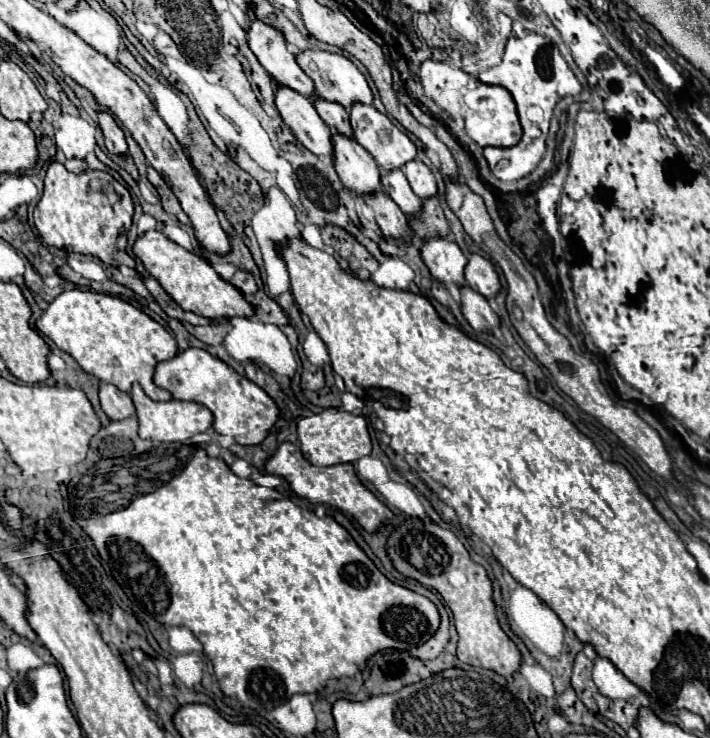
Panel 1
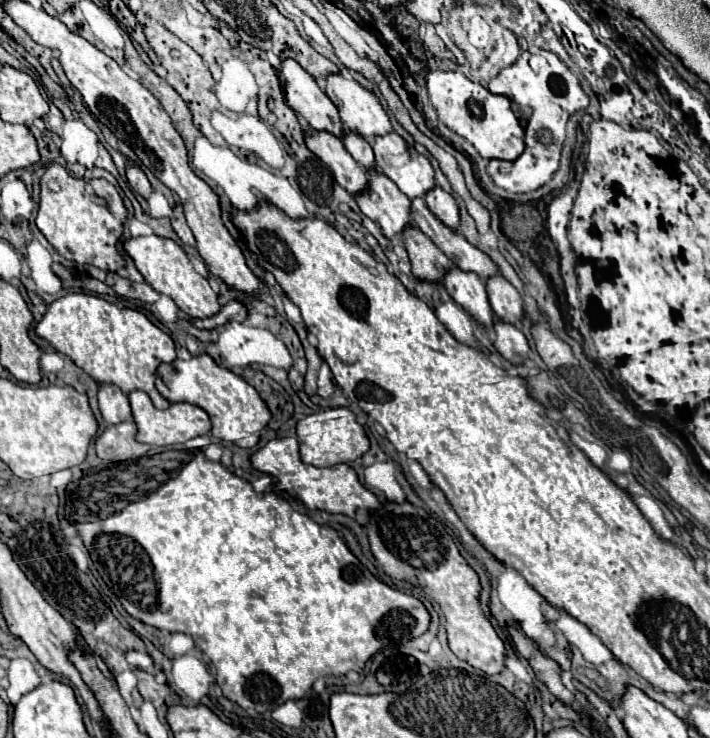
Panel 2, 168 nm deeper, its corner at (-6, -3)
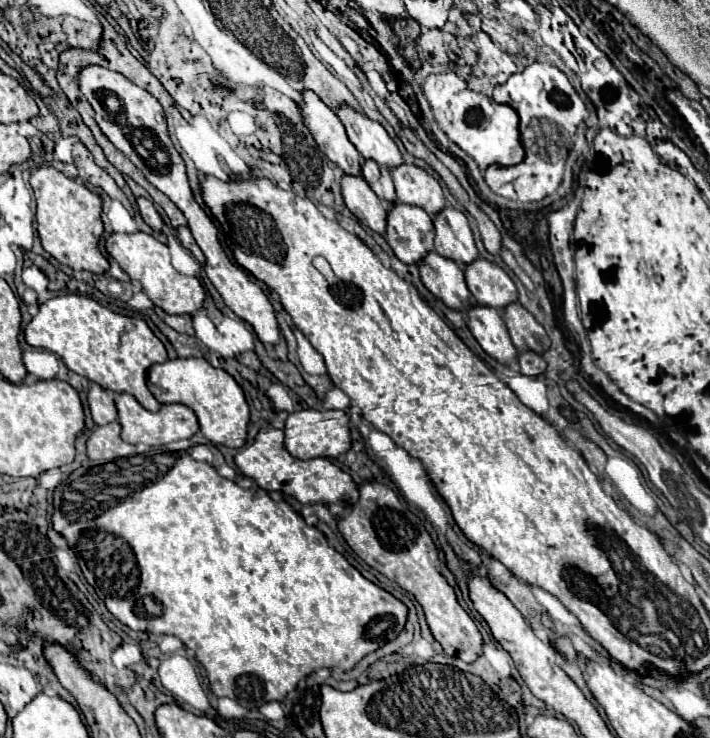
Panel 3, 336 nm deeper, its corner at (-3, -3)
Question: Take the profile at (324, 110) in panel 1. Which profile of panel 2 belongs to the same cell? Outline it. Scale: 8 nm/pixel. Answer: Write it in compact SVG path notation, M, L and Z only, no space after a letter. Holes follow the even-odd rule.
M346 132L344 138L342 138L342 142L344 142L346 150L352 154L352 158L354 158L360 166L364 166L366 170L374 170L374 168L376 168L376 160L374 160L372 146L370 146L364 138L360 138L358 134Z

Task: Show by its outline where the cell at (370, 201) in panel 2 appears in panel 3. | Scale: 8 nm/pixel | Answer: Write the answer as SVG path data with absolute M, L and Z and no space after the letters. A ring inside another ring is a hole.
M403 202L387 206L385 240L401 262L417 264L423 254L433 250L433 236L433 220L423 208Z

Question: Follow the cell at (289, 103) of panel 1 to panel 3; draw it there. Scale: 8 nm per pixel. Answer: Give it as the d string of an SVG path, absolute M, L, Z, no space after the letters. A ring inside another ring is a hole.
M341 174L341 196L345 206L361 220L363 226L369 226L371 230L385 234L385 210L387 204L377 198L377 194L367 186L367 182L361 176L353 174Z

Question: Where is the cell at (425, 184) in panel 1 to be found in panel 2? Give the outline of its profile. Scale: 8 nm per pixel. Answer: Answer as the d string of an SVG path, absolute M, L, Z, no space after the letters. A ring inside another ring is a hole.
M436 186L434 190L430 190L426 194L426 204L430 208L430 212L448 228L452 230L460 230L460 212L458 212L458 204L456 200L444 192L440 186Z

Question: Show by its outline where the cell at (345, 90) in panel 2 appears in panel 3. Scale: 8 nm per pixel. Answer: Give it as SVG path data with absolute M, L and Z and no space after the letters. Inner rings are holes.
M347 104L337 106L337 116L363 158L373 158L377 164L387 168L403 162L397 144L377 120L371 120L367 114L357 112Z

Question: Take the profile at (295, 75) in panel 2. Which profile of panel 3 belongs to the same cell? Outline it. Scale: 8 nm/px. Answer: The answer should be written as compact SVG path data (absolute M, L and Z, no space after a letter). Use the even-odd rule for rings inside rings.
M311 90L301 92L303 124L313 134L319 150L347 174L361 174L361 158L351 146L337 114Z

